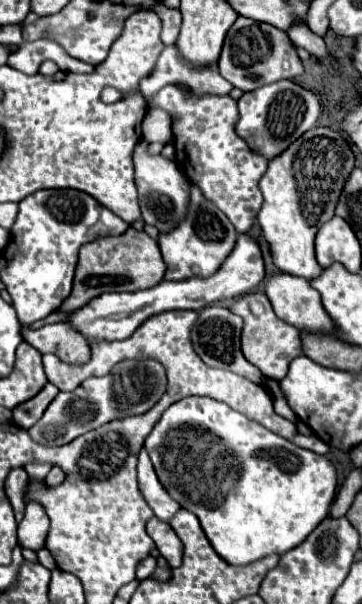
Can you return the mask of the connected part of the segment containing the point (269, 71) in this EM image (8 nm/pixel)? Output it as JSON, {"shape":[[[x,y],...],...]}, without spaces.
{"shape":[[[238,17],[234,25],[228,29],[218,59],[218,67],[222,77],[234,83],[234,87],[242,91],[254,91],[278,79],[294,79],[304,73],[302,61],[286,31],[280,31],[274,25],[258,23],[256,19],[246,19],[246,17]]]}

